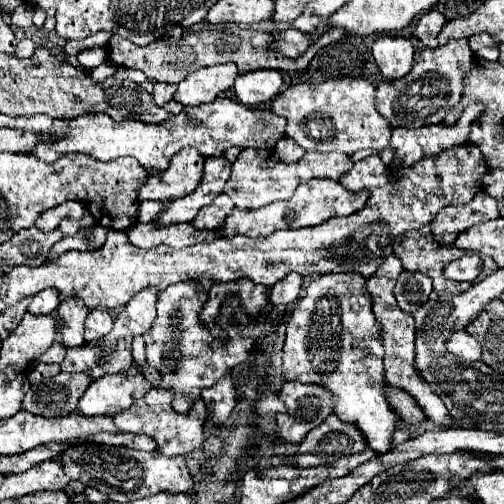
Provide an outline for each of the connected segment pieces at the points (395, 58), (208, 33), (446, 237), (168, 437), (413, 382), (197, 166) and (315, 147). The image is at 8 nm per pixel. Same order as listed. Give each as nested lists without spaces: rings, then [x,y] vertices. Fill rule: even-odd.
[[[380,36],[372,46],[372,56],[384,78],[406,76],[414,64],[412,42],[402,36]]]
[[[342,28],[330,30],[328,34],[320,36],[316,42],[310,44],[310,48],[300,54],[298,58],[288,58],[282,52],[270,50],[274,36],[266,34],[266,32],[254,32],[254,30],[204,30],[198,34],[188,34],[188,36],[178,36],[178,38],[164,38],[164,40],[156,40],[148,46],[136,46],[130,40],[122,38],[122,36],[112,36],[110,44],[108,44],[108,60],[116,66],[126,66],[126,68],[138,68],[142,70],[150,80],[156,82],[166,82],[166,84],[178,84],[180,80],[184,80],[188,74],[196,72],[198,68],[204,66],[216,66],[216,64],[226,64],[226,62],[234,62],[240,70],[240,74],[250,72],[250,70],[258,70],[258,68],[276,68],[276,70],[304,70],[308,68],[310,60],[314,58],[314,54],[328,46],[330,42],[342,40],[346,36],[346,32]]]
[[[480,190],[468,204],[458,206],[458,208],[442,208],[436,214],[436,220],[432,220],[432,236],[438,244],[442,246],[452,246],[458,234],[464,230],[494,220],[500,216],[496,200],[488,196],[488,192]]]
[[[152,388],[148,392],[148,396],[140,398],[136,404],[132,404],[132,408],[120,412],[114,418],[114,424],[120,432],[144,432],[150,434],[156,444],[158,444],[158,452],[162,452],[164,456],[178,456],[178,454],[188,454],[196,448],[202,446],[204,442],[204,434],[202,434],[202,426],[204,426],[204,402],[198,400],[192,406],[192,412],[188,416],[172,412],[172,394],[168,394],[168,390],[156,390]]]
[[[392,254],[384,260],[384,264],[380,264],[380,268],[376,270],[374,276],[368,278],[368,290],[370,290],[370,296],[372,296],[372,310],[376,314],[376,320],[384,326],[384,332],[382,332],[382,340],[384,340],[384,370],[386,370],[386,382],[392,384],[392,386],[398,386],[402,390],[406,390],[410,396],[416,398],[416,402],[422,406],[424,414],[428,416],[430,422],[438,424],[438,426],[474,426],[470,420],[452,420],[452,416],[448,416],[448,410],[444,408],[442,400],[432,394],[432,390],[428,388],[428,384],[424,384],[424,380],[420,380],[420,376],[416,376],[416,370],[414,370],[414,318],[400,312],[398,304],[396,304],[396,298],[394,298],[394,284],[398,280],[402,272],[402,264],[400,260]]]
[[[184,148],[172,158],[166,172],[148,176],[146,184],[140,188],[140,200],[170,202],[176,198],[184,198],[198,188],[202,170],[204,158],[200,156],[200,152],[196,152],[194,148]]]
[[[332,78],[322,84],[296,84],[272,100],[272,112],[288,120],[286,136],[306,152],[382,150],[390,142],[390,124],[376,112],[374,86],[364,78]]]

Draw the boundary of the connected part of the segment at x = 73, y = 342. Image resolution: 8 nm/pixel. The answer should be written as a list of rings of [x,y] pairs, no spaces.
[[[70,298],[58,306],[58,320],[60,320],[60,334],[62,334],[62,344],[76,348],[82,346],[82,336],[84,336],[84,322],[88,316],[88,308],[82,300]]]

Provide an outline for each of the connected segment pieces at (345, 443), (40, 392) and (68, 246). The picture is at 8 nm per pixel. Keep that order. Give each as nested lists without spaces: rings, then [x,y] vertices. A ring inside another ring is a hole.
[[[332,414],[312,432],[308,432],[304,442],[300,444],[296,464],[320,466],[320,464],[336,462],[342,456],[364,452],[366,450],[364,440],[366,438],[356,424],[342,422],[336,414]]]
[[[60,372],[58,376],[50,378],[50,390],[48,380],[34,384],[22,402],[22,408],[40,416],[68,416],[78,414],[78,400],[84,394],[84,390],[90,386],[92,376],[86,372]]]
[[[78,233],[74,236],[64,237],[62,240],[60,240],[60,242],[57,242],[53,246],[48,256],[48,262],[51,262],[61,254],[72,249],[92,250],[92,244],[90,244],[90,246],[88,246],[88,244],[84,244],[84,240],[80,240],[80,235]]]

